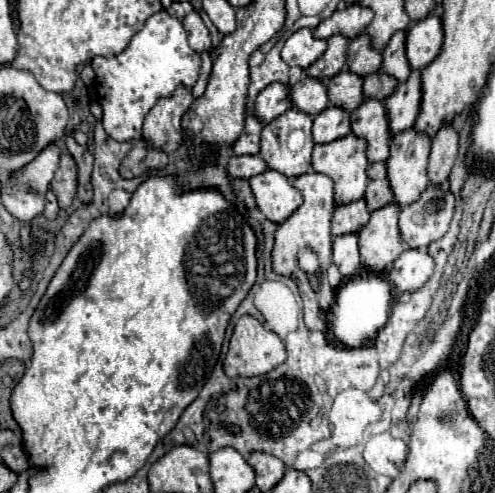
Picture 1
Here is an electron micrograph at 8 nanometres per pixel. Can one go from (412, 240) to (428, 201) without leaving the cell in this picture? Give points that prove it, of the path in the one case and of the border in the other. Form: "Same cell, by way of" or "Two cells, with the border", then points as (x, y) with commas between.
Same cell, by way of (430, 224)

